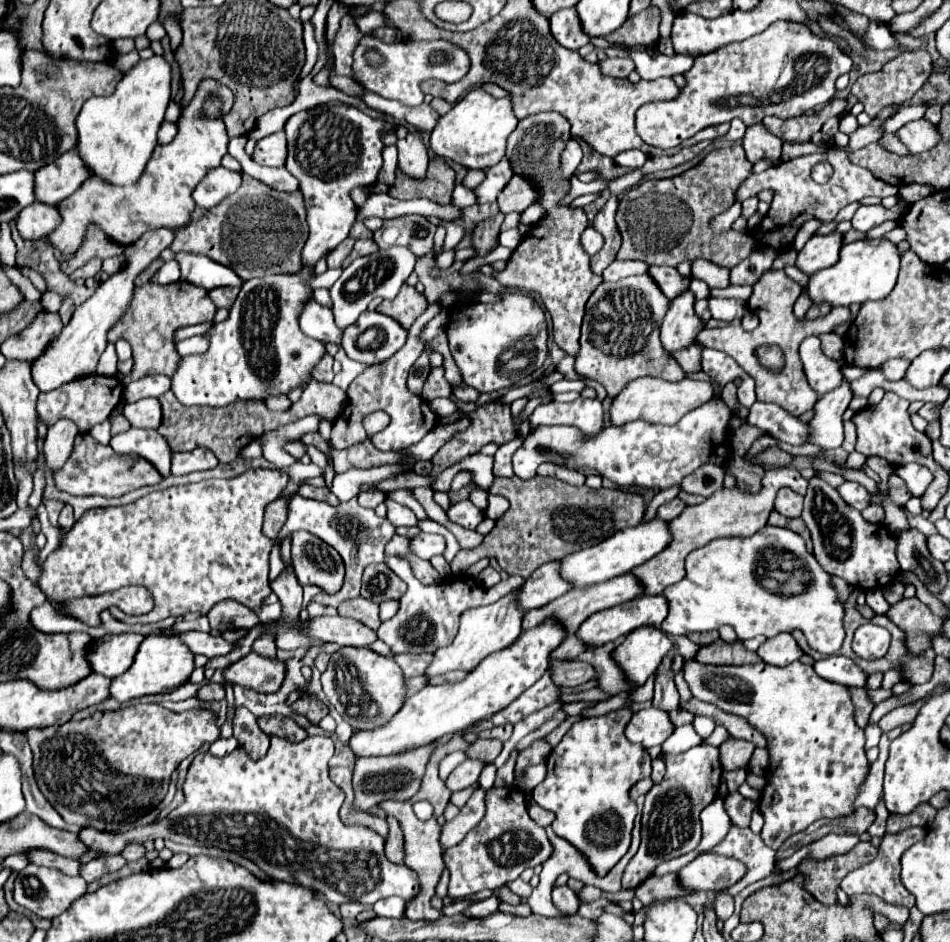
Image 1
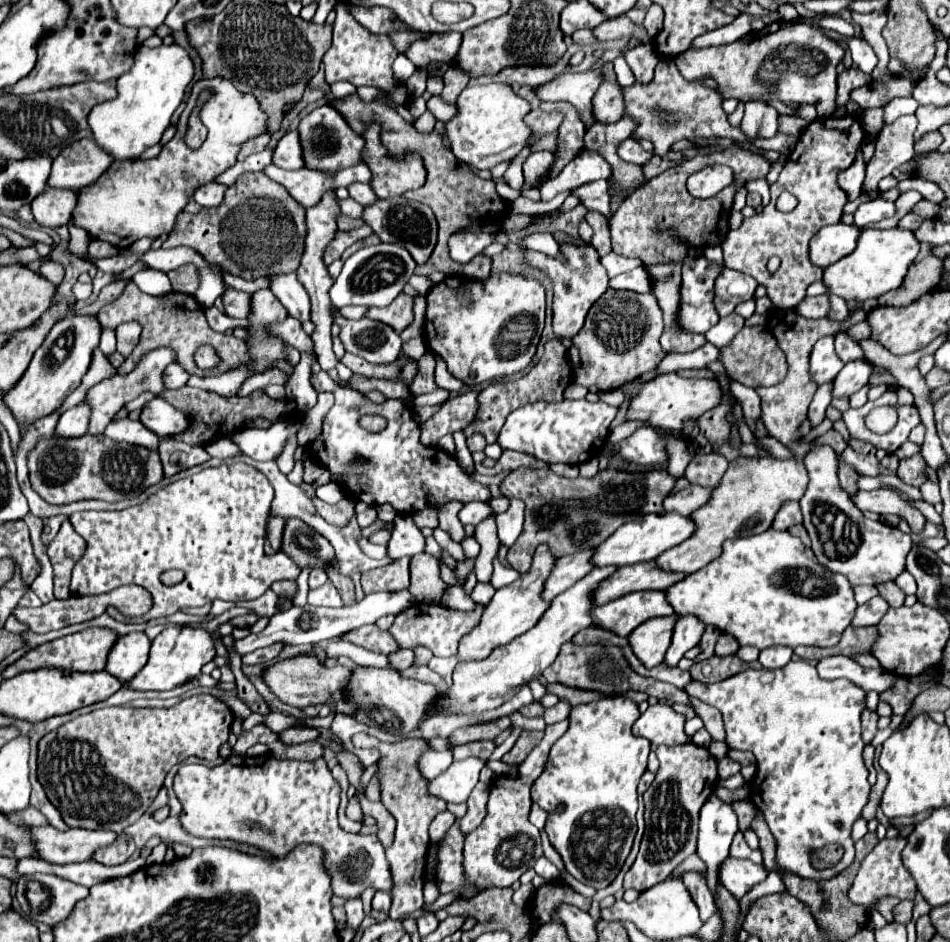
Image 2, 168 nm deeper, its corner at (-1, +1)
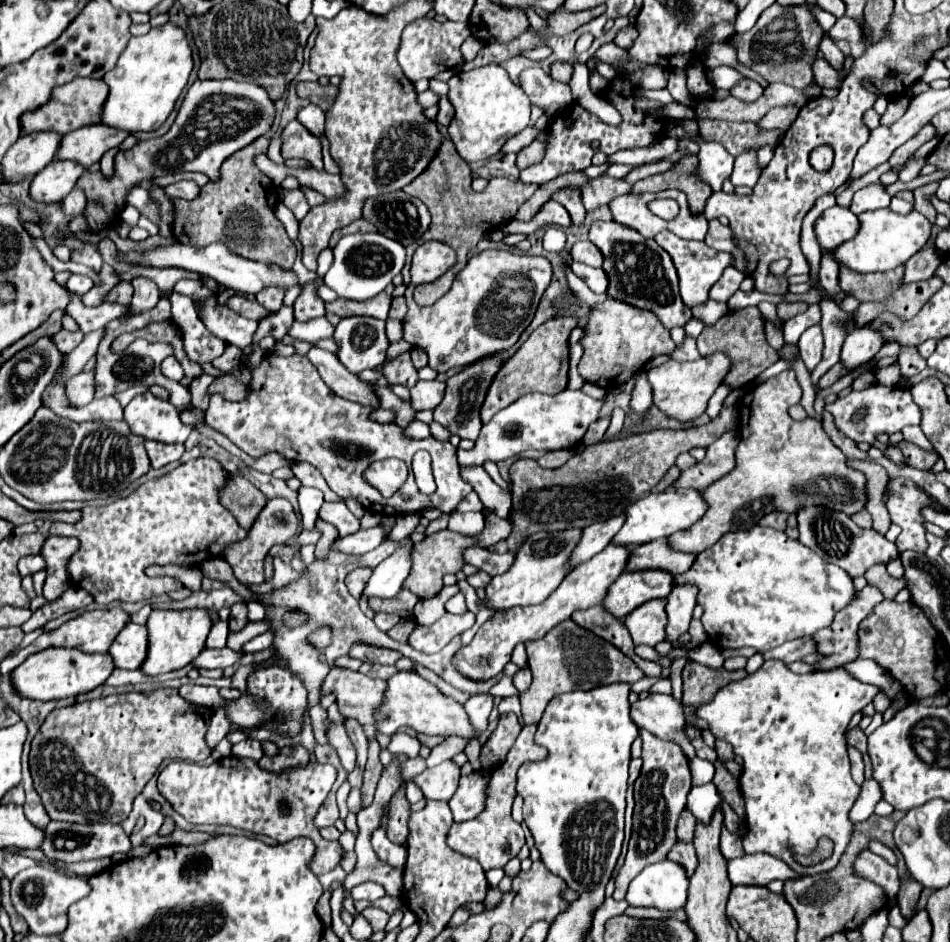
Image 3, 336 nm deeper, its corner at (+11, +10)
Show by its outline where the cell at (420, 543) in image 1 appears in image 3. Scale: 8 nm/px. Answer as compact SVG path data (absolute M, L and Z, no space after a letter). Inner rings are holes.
M380 524L376 528L368 528L368 530L358 530L346 538L340 538L334 548L344 552L344 554L366 554L370 550L374 550L376 546L380 546L386 540L386 528Z

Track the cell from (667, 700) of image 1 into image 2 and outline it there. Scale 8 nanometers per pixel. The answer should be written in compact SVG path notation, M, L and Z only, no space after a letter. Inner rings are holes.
M694 615L680 617L676 621L674 635L672 635L672 645L670 645L668 653L666 653L664 665L676 667L678 661L684 657L684 653L700 643L700 637L702 637L704 629L706 629L706 625L698 617L694 617Z

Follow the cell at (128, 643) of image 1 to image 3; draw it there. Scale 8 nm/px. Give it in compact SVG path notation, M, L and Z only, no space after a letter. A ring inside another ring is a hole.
M128 622L122 628L122 632L114 638L108 654L112 656L116 668L136 670L146 658L146 646L148 646L146 626Z

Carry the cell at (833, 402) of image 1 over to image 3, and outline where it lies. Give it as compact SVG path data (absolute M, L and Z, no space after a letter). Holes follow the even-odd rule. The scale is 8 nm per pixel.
M868 326L856 328L844 340L840 362L846 370L854 370L854 368L866 364L868 360L872 360L874 354L882 348L882 344L884 344L882 336L876 330L872 330Z

